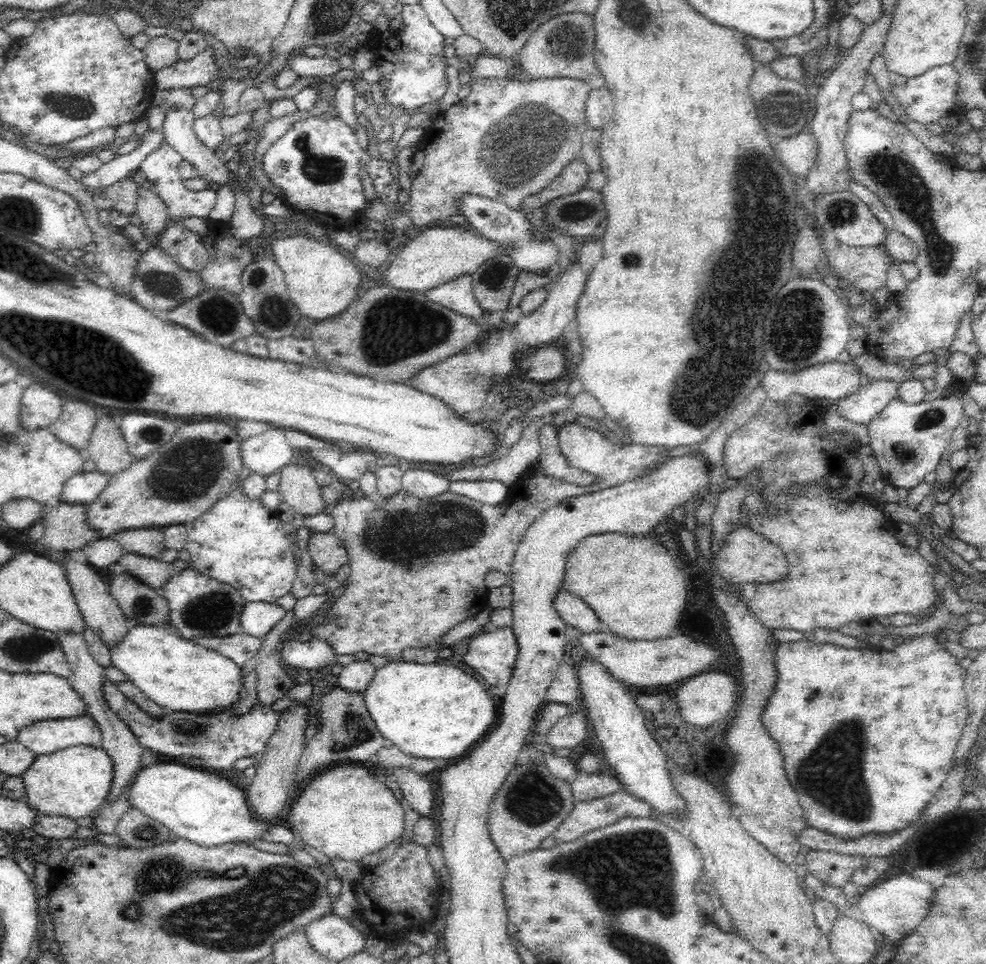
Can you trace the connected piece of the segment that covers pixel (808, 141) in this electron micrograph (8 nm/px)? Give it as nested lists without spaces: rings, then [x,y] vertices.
[[[804,130],[788,139],[778,140],[774,144],[782,164],[794,176],[798,176],[798,180],[805,180],[814,166],[818,151],[817,139],[810,130]]]

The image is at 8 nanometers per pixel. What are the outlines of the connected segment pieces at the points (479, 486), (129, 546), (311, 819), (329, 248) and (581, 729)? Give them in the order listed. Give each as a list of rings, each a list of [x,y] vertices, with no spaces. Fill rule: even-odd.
[[[460,480],[460,482],[448,483],[447,491],[452,494],[458,494],[460,496],[466,496],[476,502],[482,504],[490,504],[496,506],[504,502],[507,495],[508,487],[499,480],[487,480],[478,481],[476,480]]]
[[[122,529],[116,532],[112,538],[120,543],[125,553],[133,553],[142,557],[159,558],[166,549],[162,529]]]
[[[335,766],[317,775],[303,787],[298,799],[294,800],[287,825],[300,831],[304,844],[326,854],[329,858],[336,856],[342,860],[360,862],[366,854],[377,853],[379,850],[400,838],[404,832],[404,808],[394,798],[383,780],[375,782],[375,771],[369,767]]]
[[[286,236],[286,237],[277,237],[271,242],[270,250],[272,250],[272,260],[276,263],[276,266],[280,267],[280,270],[285,274],[285,283],[289,292],[290,300],[298,307],[298,312],[304,316],[309,316],[310,318],[316,318],[318,322],[321,322],[325,318],[328,318],[332,315],[337,315],[340,311],[343,311],[350,303],[352,303],[357,297],[357,294],[360,292],[358,283],[360,279],[360,274],[358,269],[354,267],[352,262],[349,259],[349,255],[344,255],[343,252],[337,247],[330,243],[324,243],[317,239],[313,239],[310,236]]]
[[[568,714],[564,716],[550,732],[545,736],[545,743],[550,748],[573,749],[578,746],[582,740],[587,738],[586,726],[587,714]]]

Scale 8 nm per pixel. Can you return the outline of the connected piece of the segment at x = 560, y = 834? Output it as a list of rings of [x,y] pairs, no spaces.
[[[622,790],[610,796],[604,796],[596,800],[588,800],[584,802],[575,802],[572,812],[566,817],[566,820],[558,826],[558,830],[554,832],[554,837],[558,842],[566,842],[574,840],[587,832],[598,828],[610,826],[621,818],[649,818],[651,806],[646,801],[631,795],[628,791]]]

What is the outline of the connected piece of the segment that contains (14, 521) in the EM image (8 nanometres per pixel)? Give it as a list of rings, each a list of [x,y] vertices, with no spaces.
[[[16,499],[1,507],[1,520],[14,530],[27,531],[43,515],[45,507],[32,499]]]

